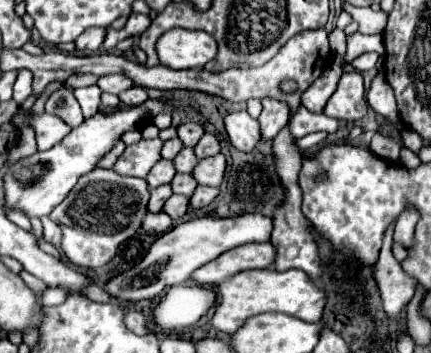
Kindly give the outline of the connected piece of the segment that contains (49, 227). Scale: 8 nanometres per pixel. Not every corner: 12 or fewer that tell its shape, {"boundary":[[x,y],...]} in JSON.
{"boundary":[[48,216],[40,218],[44,224],[44,238],[60,246],[60,226]]}

